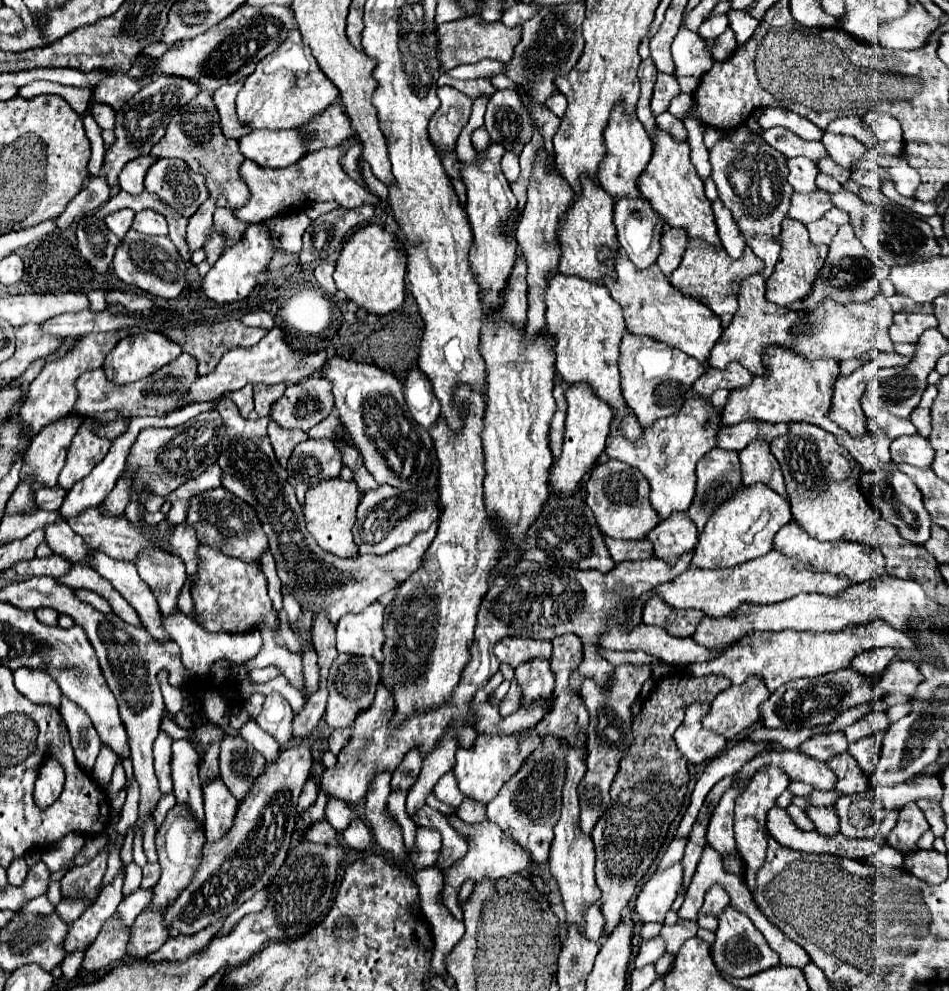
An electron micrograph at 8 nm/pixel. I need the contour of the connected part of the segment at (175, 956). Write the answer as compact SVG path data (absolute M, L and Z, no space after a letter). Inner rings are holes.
M219 921L219 923L215 923L215 925L211 925L211 927L203 929L203 931L199 931L199 933L193 935L193 937L169 939L169 941L165 941L165 945L163 945L157 953L149 955L147 959L149 959L149 961L167 961L167 959L183 961L183 959L185 959L187 955L191 955L193 951L205 947L205 945L209 943L209 939L221 929L221 925L223 925L223 921Z

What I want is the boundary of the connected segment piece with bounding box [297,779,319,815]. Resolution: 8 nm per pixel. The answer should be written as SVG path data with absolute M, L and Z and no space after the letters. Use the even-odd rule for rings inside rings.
M309 779L307 783L305 783L305 787L303 787L303 791L301 791L301 797L299 797L299 805L297 805L297 815L301 815L301 811L307 811L313 803L315 803L315 799L317 799L317 795L319 795L319 791L317 791L317 783L315 783L315 779Z

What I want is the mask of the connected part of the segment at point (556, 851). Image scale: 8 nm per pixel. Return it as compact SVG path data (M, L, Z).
M563 741L563 745L567 747L567 777L565 777L565 787L563 787L563 811L561 811L561 819L555 825L555 837L551 843L551 851L549 851L549 861L547 867L551 871L551 875L555 877L559 891L561 891L561 899L563 899L563 907L565 907L565 921L567 925L575 925L579 929L579 933L585 933L585 913L587 909L597 903L601 899L601 891L595 883L595 851L593 851L593 841L591 837L587 837L581 829L579 829L579 801L577 801L577 785L581 781L581 777L585 775L585 763L583 763L583 751L575 749L573 745L567 745Z

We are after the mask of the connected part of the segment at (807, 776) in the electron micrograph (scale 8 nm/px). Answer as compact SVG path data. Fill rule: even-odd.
M787 749L769 751L769 753L759 755L757 763L759 767L767 763L779 765L789 775L789 779L813 785L817 791L831 791L835 789L835 783L837 783L837 777L827 767L827 763L811 759L809 755L803 755L799 751L787 751Z

